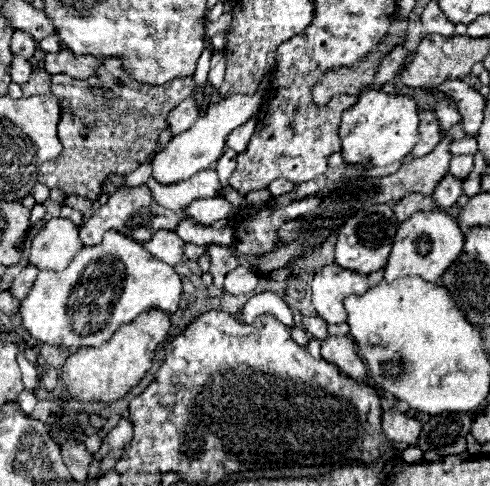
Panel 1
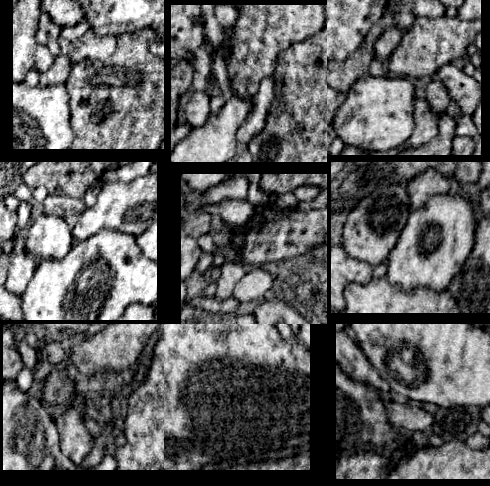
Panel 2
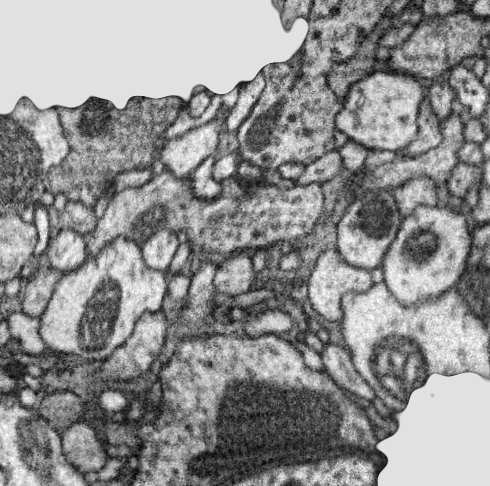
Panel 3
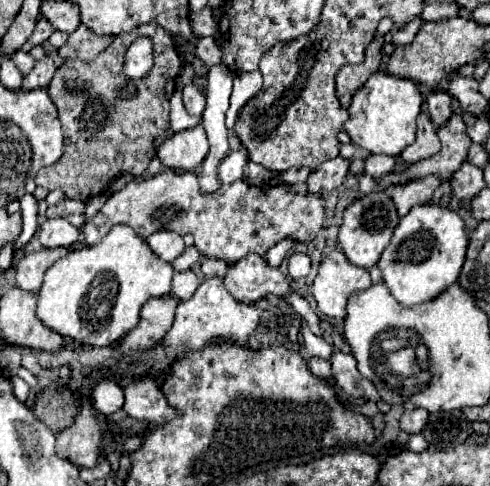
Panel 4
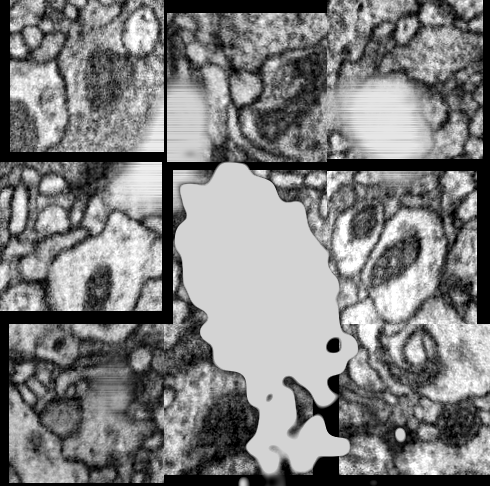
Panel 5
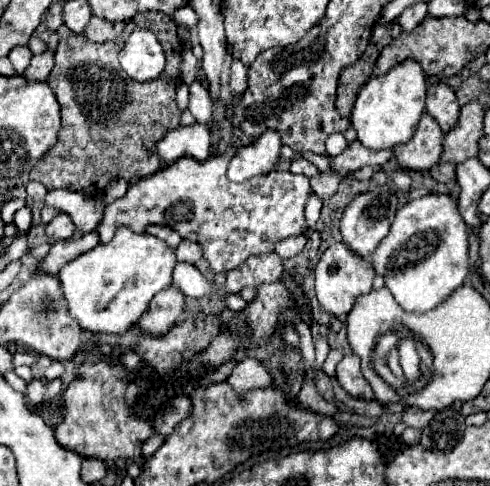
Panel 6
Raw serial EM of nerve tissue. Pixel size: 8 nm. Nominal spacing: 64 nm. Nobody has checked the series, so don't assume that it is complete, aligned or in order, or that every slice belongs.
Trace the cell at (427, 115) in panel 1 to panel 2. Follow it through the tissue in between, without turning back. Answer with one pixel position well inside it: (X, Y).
(426, 119)

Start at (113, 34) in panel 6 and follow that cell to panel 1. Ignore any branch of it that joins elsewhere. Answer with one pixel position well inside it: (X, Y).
(65, 63)

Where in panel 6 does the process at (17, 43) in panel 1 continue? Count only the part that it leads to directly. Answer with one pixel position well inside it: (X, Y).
(54, 18)

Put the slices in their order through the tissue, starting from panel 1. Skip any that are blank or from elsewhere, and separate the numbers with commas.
1, 2, 3, 4, 5, 6

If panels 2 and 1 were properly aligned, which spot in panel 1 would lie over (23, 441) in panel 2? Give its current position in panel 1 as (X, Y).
(28, 461)

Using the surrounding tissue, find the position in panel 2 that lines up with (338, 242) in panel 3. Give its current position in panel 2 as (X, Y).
(343, 235)

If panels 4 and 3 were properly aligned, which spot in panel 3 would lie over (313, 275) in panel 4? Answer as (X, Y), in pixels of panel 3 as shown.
(309, 272)

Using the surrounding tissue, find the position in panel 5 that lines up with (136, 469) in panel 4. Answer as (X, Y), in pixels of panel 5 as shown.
(147, 467)

